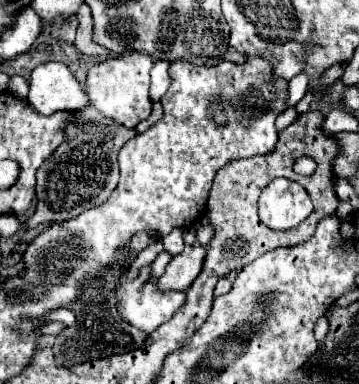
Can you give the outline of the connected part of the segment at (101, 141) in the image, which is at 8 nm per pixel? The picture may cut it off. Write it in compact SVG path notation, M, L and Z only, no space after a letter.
M84 108L74 112L76 124L68 126L66 140L58 150L38 168L38 208L28 220L28 226L34 228L42 222L62 222L80 216L94 206L106 202L112 190L118 184L118 152L120 148L136 136L136 130L124 128L120 124L108 122L96 108Z

